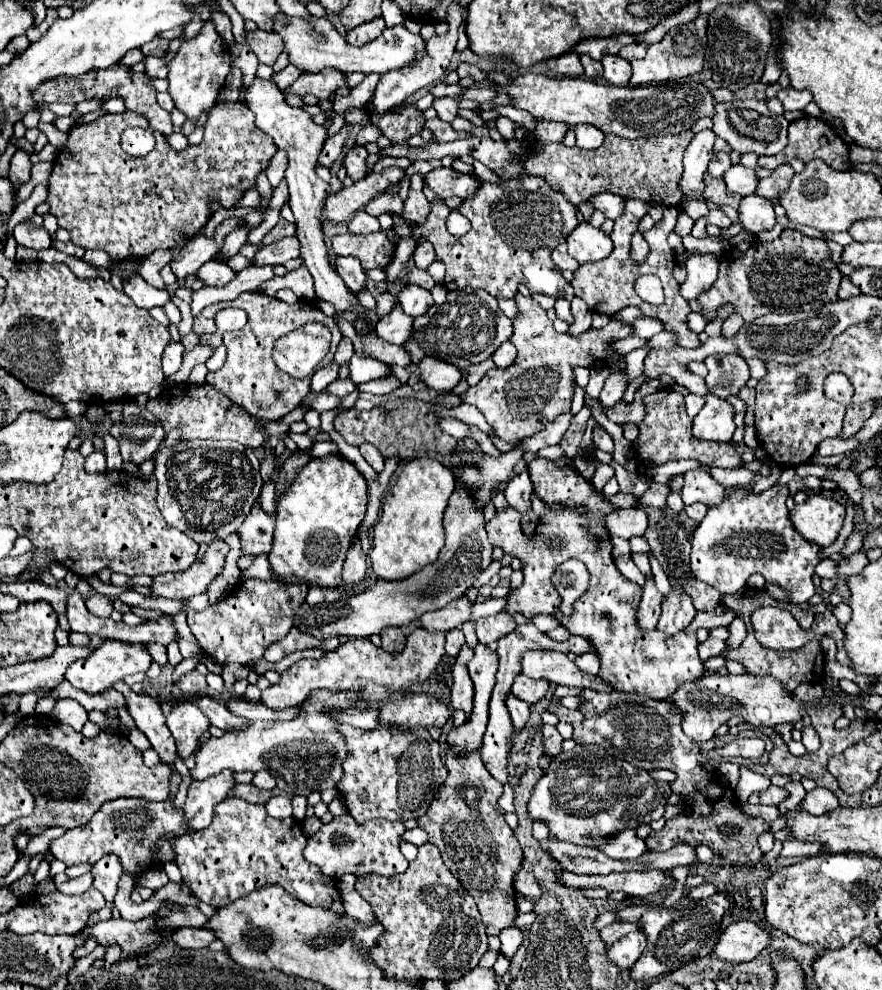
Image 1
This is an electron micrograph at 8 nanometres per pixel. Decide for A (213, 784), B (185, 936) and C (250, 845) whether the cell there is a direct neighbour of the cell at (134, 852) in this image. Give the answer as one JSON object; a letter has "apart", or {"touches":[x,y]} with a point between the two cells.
{"A":{"touches":[183,820]},"B":"apart","C":{"touches":[171,844]}}

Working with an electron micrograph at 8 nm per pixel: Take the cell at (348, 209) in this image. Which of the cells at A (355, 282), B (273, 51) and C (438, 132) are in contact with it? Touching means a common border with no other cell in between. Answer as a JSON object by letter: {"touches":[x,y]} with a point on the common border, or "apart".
{"A":"apart","B":"apart","C":"apart"}

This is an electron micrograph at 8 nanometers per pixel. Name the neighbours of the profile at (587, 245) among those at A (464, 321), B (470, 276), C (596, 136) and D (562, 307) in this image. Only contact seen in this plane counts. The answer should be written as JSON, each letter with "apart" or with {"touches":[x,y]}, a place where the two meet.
{"A":"apart","B":{"touches":[573,230]},"C":"apart","D":"apart"}

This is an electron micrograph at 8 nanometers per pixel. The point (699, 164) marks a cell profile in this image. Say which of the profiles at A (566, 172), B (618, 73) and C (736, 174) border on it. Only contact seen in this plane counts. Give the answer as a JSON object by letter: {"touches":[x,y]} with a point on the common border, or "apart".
{"A":{"touches":[683,171]},"B":"apart","C":"apart"}

